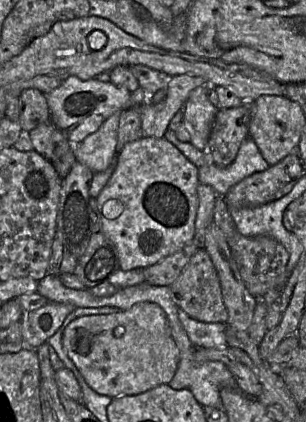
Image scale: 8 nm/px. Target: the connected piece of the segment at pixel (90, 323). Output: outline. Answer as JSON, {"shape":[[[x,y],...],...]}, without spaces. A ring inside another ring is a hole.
{"shape":[[[140,302],[114,314],[80,317],[64,330],[62,344],[87,384],[97,393],[113,399],[168,384],[180,359],[166,314],[152,302]]]}

